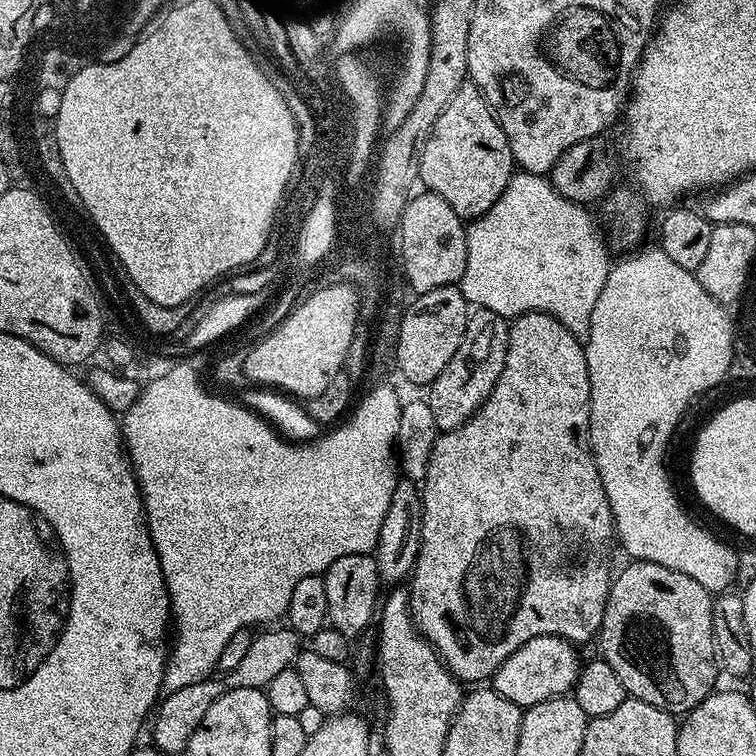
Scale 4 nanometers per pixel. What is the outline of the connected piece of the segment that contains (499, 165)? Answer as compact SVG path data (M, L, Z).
M466 82L450 98L446 110L438 114L438 118L432 127L432 133L424 144L420 155L419 183L425 189L438 194L449 205L454 214L458 214L461 220L471 222L486 214L510 182L514 173L514 161L510 142L506 142L506 134L502 126L496 121L496 115L492 113L492 107L486 102L486 98L476 89L475 84Z

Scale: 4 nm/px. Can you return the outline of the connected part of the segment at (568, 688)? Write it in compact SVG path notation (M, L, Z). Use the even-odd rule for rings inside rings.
M544 635L532 638L490 677L491 687L502 694L502 698L517 704L521 710L538 702L551 700L554 696L571 693L576 687L582 667L582 660L579 660L575 648L577 647L571 641L562 636Z

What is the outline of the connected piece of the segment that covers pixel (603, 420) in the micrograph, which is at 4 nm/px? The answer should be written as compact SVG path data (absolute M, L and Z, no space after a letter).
M652 246L652 248L644 248L641 247L639 250L641 252L636 252L633 256L628 256L625 260L618 259L611 265L609 270L608 277L606 278L606 282L604 287L602 287L602 294L598 297L598 302L594 305L593 313L590 314L590 324L589 324L589 332L588 337L586 339L586 343L584 344L584 353L586 354L586 366L588 367L588 373L590 374L590 426L588 427L588 438L592 446L592 457L596 460L596 465L598 466L598 474L602 478L602 486L606 490L606 498L610 502L610 510L612 511L612 523L614 525L614 536L618 541L620 539L620 544L625 548L626 551L629 552L629 557L632 560L645 560L646 562L658 562L658 566L666 566L666 570L678 570L678 574L686 574L689 578L694 578L694 582L700 583L701 586L706 586L706 590L713 594L719 594L722 592L727 592L729 589L733 587L737 583L736 571L738 570L738 562L736 561L736 557L738 555L737 549L732 549L730 545L723 544L722 541L719 540L718 537L715 536L712 532L707 532L706 529L703 528L700 524L695 524L694 521L691 520L690 517L684 513L684 508L680 505L680 500L676 497L676 492L672 489L672 480L668 477L668 468L664 465L664 451L668 448L668 443L671 442L672 438L674 439L674 433L676 431L676 427L678 426L678 418L680 415L686 412L686 410L690 409L689 407L692 404L692 399L695 398L699 392L704 392L708 388L708 384L712 386L720 386L723 385L723 381L720 378L722 365L728 364L728 335L734 331L734 324L732 324L732 320L728 317L729 309L725 307L725 305L719 304L718 301L714 299L710 294L706 294L706 290L702 285L698 282L698 278L696 277L695 272L687 272L686 270L682 270L682 266L678 266L678 262L674 262L674 258L670 258L670 254L666 254L663 252L659 246Z

